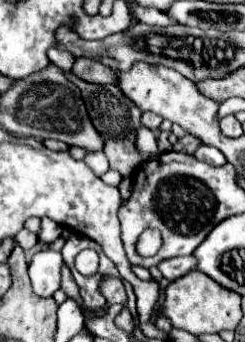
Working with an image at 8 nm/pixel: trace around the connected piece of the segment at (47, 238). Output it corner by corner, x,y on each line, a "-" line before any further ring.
50,218
41,219
38,238
45,243
52,243
62,235
63,227

